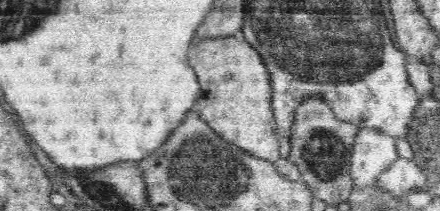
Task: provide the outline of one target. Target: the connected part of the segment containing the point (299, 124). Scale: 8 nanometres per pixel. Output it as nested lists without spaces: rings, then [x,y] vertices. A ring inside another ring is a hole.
[[[316,96],[304,99],[299,107],[296,108],[294,122],[290,129],[291,150],[294,151],[294,165],[304,165],[306,159],[304,149],[306,143],[310,141],[310,137],[320,129],[320,131],[332,131],[336,137],[338,135],[346,135],[346,137],[338,137],[344,145],[353,145],[356,135],[361,128],[354,126],[350,122],[338,120],[332,109],[326,102]]]

